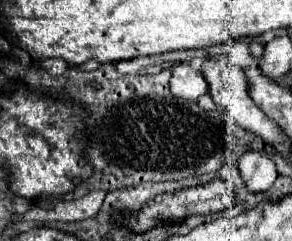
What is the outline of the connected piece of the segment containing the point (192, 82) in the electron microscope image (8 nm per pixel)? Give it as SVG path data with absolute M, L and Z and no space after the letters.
M176 64L172 68L172 78L170 78L170 90L174 96L188 100L188 102L198 102L200 96L208 94L208 82L204 80L204 74L188 64Z

